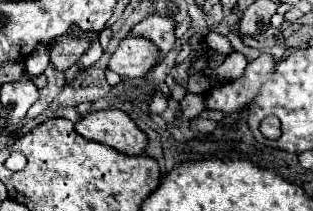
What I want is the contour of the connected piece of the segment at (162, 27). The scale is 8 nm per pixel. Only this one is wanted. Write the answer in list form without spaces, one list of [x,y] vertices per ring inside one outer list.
[[[147,17],[131,29],[131,35],[149,39],[159,49],[159,63],[163,63],[175,43],[175,23],[169,17]]]

